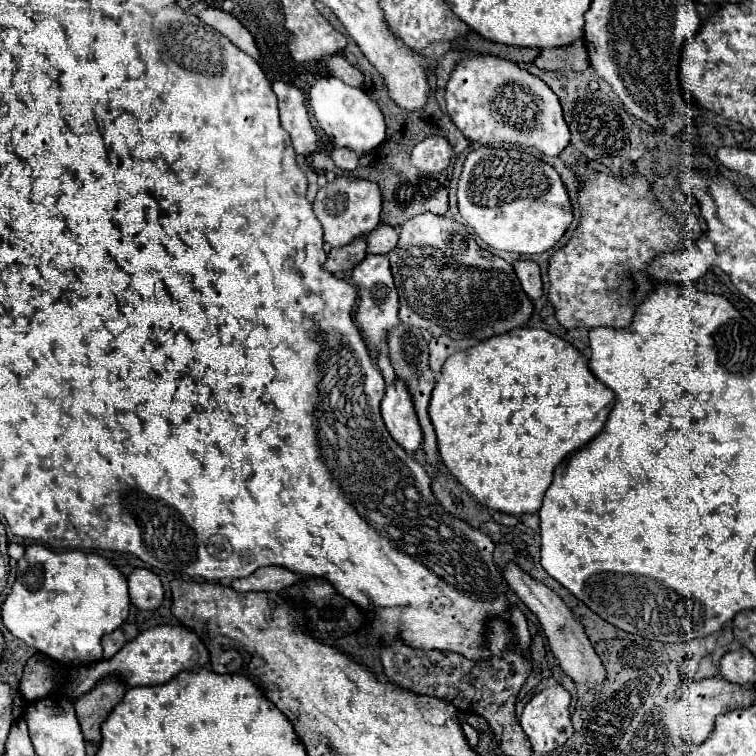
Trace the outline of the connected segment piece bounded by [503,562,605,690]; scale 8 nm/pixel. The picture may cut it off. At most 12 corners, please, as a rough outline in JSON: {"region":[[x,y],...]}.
{"region":[[515,562],[503,576],[541,622],[563,672],[601,688],[605,668],[565,602]]}

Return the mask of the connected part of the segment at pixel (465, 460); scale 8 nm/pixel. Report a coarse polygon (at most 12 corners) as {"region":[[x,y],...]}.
{"region":[[541,328],[455,352],[429,416],[485,506],[537,512],[615,404]]}

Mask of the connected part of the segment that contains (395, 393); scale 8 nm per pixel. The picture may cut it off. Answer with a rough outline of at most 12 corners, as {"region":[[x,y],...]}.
{"region":[[403,380],[385,388],[381,416],[407,454],[423,432]]}

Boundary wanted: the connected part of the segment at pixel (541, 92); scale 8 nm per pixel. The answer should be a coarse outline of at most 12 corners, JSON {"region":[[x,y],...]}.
{"region":[[497,56],[459,62],[445,86],[471,142],[571,138],[555,92]]}

